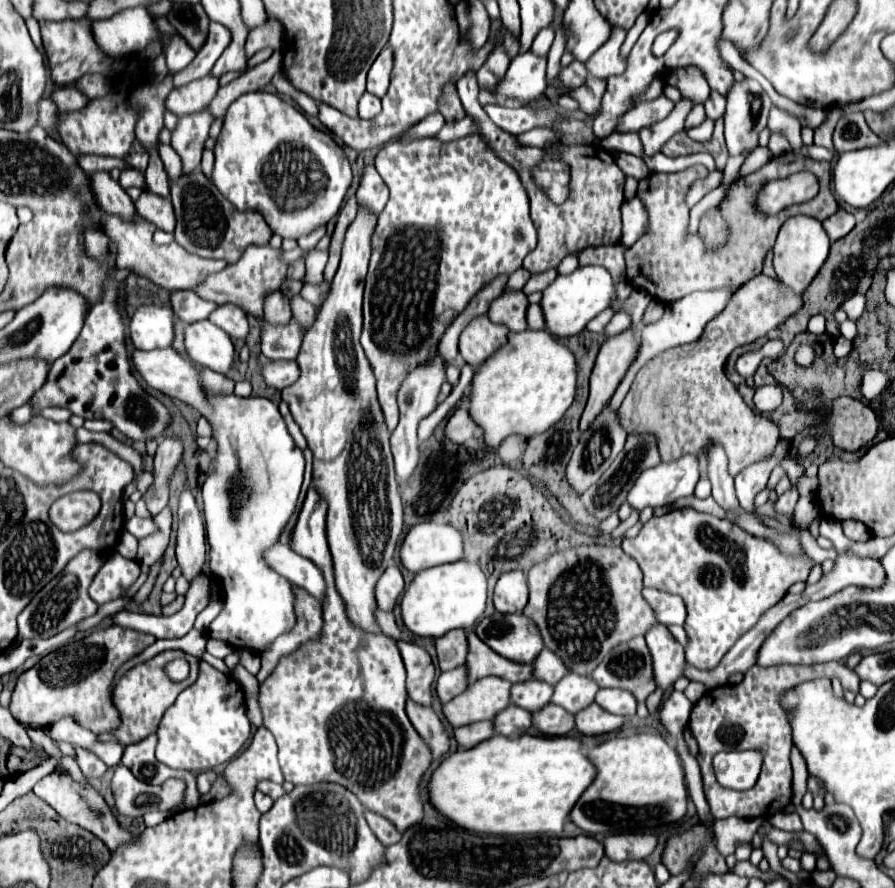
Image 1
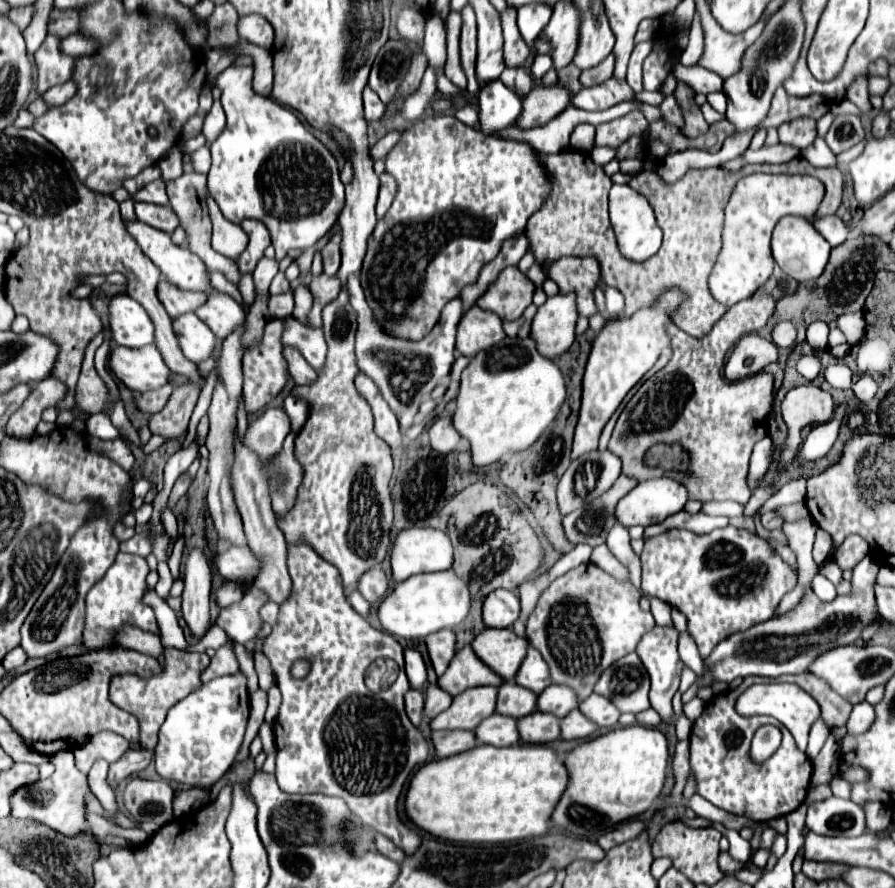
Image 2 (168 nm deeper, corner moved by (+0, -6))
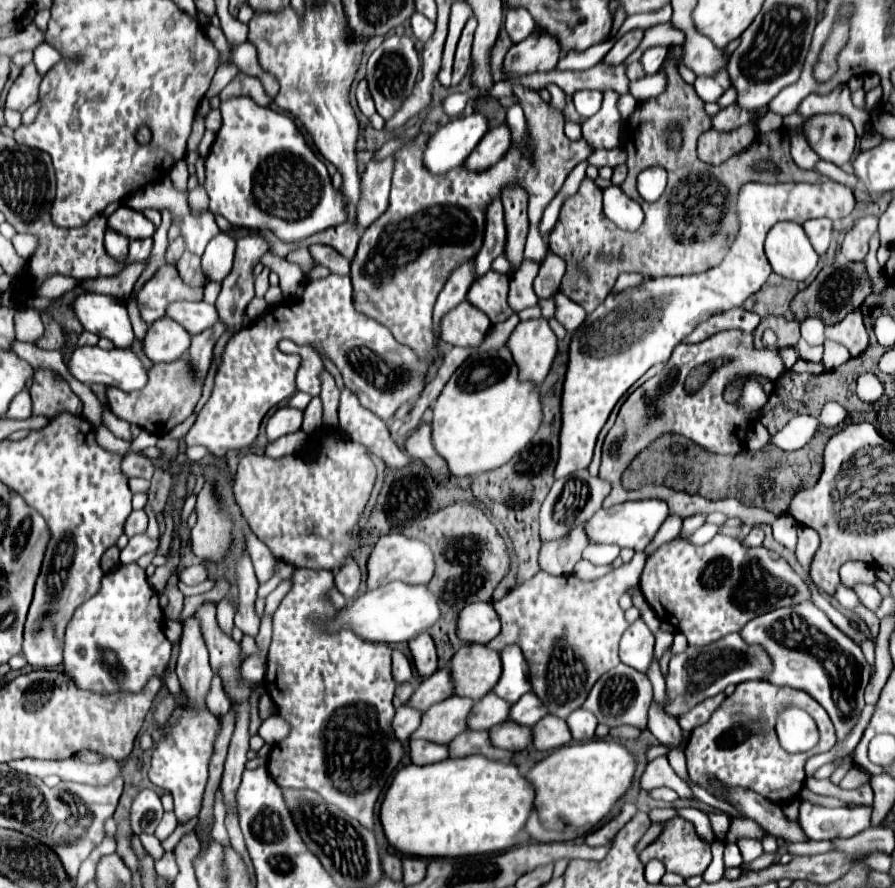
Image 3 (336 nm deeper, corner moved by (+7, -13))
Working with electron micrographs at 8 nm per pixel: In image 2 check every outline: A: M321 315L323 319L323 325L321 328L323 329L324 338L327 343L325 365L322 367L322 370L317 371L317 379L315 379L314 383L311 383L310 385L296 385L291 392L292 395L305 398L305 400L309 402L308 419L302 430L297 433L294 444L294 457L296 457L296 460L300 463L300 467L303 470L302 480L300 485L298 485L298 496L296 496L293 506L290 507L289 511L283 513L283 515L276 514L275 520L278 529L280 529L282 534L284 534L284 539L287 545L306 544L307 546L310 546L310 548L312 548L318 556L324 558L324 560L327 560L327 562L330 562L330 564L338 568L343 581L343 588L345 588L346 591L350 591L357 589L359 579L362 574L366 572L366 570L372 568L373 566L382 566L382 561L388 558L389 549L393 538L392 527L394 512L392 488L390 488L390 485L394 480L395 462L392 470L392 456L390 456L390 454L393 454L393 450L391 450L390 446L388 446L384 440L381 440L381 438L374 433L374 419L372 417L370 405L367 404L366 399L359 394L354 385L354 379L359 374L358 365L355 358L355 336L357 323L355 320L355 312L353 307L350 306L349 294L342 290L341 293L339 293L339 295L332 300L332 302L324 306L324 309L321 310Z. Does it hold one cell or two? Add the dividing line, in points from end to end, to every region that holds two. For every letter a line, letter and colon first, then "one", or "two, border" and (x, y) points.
A: one

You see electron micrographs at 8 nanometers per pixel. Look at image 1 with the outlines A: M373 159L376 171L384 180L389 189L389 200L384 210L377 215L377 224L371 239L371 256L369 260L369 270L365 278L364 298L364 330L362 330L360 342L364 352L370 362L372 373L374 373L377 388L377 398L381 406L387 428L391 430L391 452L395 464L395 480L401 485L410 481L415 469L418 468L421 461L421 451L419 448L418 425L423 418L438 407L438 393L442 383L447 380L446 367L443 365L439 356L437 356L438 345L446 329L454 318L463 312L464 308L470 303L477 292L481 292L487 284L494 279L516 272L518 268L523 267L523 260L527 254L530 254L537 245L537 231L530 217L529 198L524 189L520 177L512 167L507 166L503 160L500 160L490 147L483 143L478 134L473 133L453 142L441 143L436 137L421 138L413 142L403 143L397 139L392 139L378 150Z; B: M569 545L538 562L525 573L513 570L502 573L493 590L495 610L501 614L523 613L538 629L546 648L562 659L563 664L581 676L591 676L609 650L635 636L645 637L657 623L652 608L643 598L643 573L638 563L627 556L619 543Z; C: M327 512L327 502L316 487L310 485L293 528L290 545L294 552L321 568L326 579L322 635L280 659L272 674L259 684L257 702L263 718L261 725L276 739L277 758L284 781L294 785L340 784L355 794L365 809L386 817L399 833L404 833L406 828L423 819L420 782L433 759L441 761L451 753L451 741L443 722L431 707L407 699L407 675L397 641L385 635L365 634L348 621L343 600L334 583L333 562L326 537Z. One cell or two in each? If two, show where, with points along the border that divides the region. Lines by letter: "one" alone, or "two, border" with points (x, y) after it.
A: two, border (436, 354), (426, 364), (418, 365), (401, 382), (396, 394), (398, 420), (392, 431)
B: two, border (527, 573), (528, 599), (522, 610), (523, 612)
C: two, border (407, 699), (404, 702), (405, 714), (412, 727), (421, 737), (432, 759)

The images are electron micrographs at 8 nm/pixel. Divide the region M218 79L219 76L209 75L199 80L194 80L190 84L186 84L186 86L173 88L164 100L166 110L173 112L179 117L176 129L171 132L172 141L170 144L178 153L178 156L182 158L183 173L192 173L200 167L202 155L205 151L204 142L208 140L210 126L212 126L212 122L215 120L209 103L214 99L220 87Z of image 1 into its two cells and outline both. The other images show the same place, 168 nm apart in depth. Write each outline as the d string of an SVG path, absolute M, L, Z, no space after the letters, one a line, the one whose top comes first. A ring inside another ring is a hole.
M209 75L186 86L173 88L164 100L164 107L177 117L204 110L218 92L218 79L219 76Z
M210 107L178 118L176 129L171 132L170 144L182 158L183 173L199 169L205 151L204 142L209 138L208 133L214 120Z

